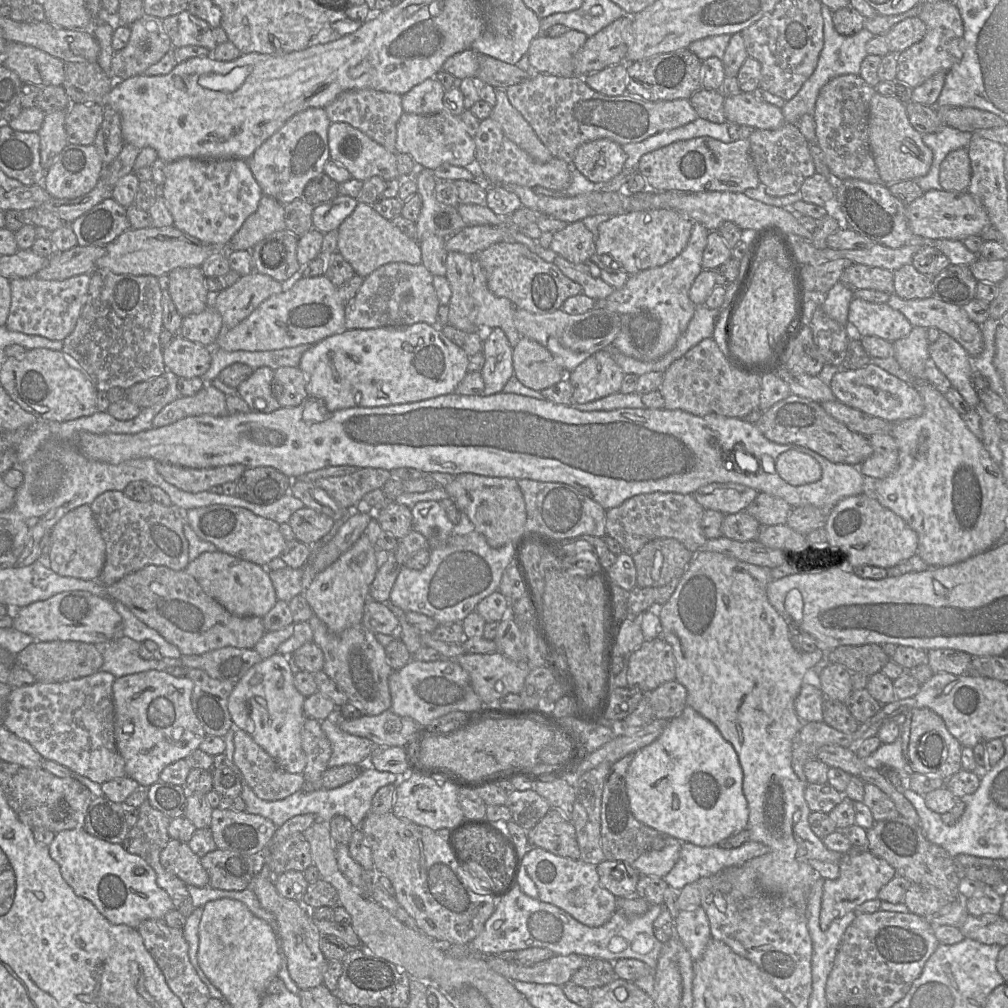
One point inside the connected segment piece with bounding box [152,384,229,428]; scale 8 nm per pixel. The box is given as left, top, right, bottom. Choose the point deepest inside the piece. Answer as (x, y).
(209, 400)

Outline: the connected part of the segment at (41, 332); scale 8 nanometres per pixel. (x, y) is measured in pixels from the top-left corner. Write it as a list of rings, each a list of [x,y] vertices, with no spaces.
[[[85,273],[61,281],[42,280],[35,276],[9,280],[11,305],[5,324],[8,330],[57,341],[63,341],[74,330],[87,300],[90,274]]]

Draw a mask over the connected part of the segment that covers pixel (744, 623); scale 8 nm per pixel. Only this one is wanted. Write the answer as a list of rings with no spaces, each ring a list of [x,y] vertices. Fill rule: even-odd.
[[[698,551],[694,554],[685,572],[680,578],[675,592],[665,604],[661,605],[657,609],[657,613],[661,623],[661,638],[671,645],[673,649],[676,663],[675,680],[681,683],[687,690],[686,704],[713,723],[725,740],[727,740],[734,747],[738,754],[739,763],[743,770],[743,793],[746,797],[749,808],[747,826],[747,830],[749,832],[749,841],[760,842],[768,847],[768,852],[766,854],[753,858],[745,862],[742,866],[750,868],[755,873],[760,886],[765,891],[781,896],[797,908],[805,911],[806,914],[806,904],[810,889],[814,881],[820,877],[809,865],[809,860],[817,859],[824,862],[839,863],[843,854],[829,850],[824,845],[823,841],[814,834],[809,825],[808,817],[811,813],[811,810],[804,797],[806,783],[802,782],[798,778],[791,765],[794,740],[804,723],[796,714],[795,700],[801,691],[803,683],[809,679],[815,680],[815,676],[818,675],[820,671],[829,664],[842,664],[851,672],[863,672],[871,676],[877,672],[881,672],[881,669],[888,661],[890,661],[890,657],[884,653],[879,644],[863,644],[858,646],[843,645],[833,650],[827,650],[826,652],[823,647],[820,647],[814,652],[797,651],[790,642],[788,624],[777,612],[777,610],[770,604],[767,597],[766,588],[768,583],[771,581],[769,573],[770,570],[771,569],[739,561],[722,553]]]

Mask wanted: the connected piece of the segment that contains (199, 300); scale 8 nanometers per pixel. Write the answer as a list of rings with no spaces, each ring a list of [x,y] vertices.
[[[179,267],[168,274],[168,291],[179,314],[184,318],[212,305],[201,267]]]

